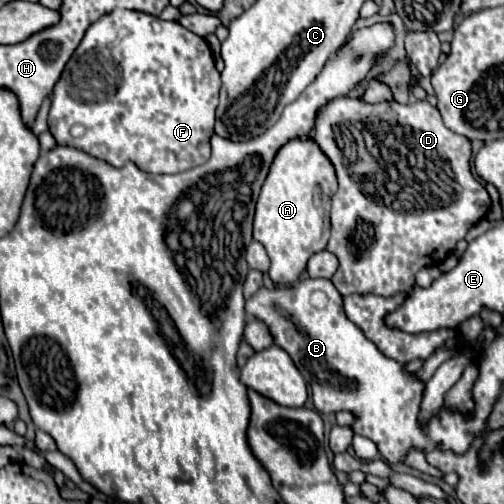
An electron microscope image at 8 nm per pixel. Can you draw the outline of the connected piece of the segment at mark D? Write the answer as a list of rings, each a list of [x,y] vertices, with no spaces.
[[[337,98],[331,100],[319,114],[317,124],[315,124],[315,134],[313,134],[315,142],[319,144],[321,152],[331,160],[331,164],[335,166],[337,172],[337,182],[339,182],[339,190],[333,196],[333,208],[331,208],[331,240],[327,250],[333,252],[339,258],[339,268],[333,274],[331,282],[333,286],[343,294],[377,294],[377,296],[395,296],[399,292],[409,292],[415,284],[415,272],[423,266],[435,266],[441,264],[449,252],[455,250],[455,244],[459,240],[465,238],[465,234],[469,232],[471,226],[475,226],[479,220],[485,218],[489,206],[491,206],[491,198],[485,190],[485,186],[477,180],[477,176],[471,172],[471,158],[473,158],[473,150],[471,150],[471,140],[467,140],[465,136],[459,136],[455,132],[451,132],[441,116],[439,110],[431,104],[427,104],[425,100],[419,100],[415,104],[399,104],[397,100],[385,100],[379,104],[367,104],[361,98]]]

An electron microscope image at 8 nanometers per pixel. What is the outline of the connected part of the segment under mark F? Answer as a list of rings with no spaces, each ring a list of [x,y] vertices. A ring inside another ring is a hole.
[[[115,10],[89,26],[55,84],[49,132],[59,146],[73,146],[115,168],[121,168],[125,162],[135,162],[153,174],[183,172],[209,160],[209,138],[213,136],[219,86],[219,72],[203,38],[183,28],[179,22],[165,22],[135,10]],[[75,124],[85,128],[79,138],[71,136],[71,126]]]

